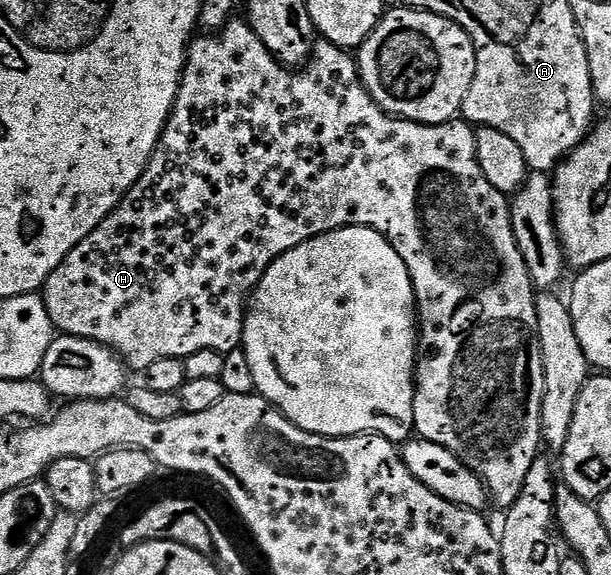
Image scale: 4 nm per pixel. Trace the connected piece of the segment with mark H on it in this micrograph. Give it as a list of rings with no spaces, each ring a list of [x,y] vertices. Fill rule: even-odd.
[[[230,20],[225,28],[216,35],[201,36],[194,36],[190,44],[189,55],[185,60],[185,74],[181,77],[181,89],[177,92],[177,101],[173,104],[173,114],[171,114],[169,122],[165,125],[165,131],[161,135],[161,142],[158,143],[157,150],[153,152],[153,158],[149,160],[149,166],[143,171],[141,178],[131,187],[129,194],[115,207],[115,211],[111,211],[111,215],[107,215],[107,219],[103,219],[103,223],[99,223],[99,227],[95,227],[95,231],[91,231],[91,235],[87,235],[87,239],[83,239],[83,243],[79,243],[75,247],[75,251],[71,251],[71,255],[67,255],[67,259],[63,259],[63,263],[59,263],[59,267],[55,271],[51,271],[51,275],[46,279],[43,286],[43,296],[47,311],[53,320],[54,330],[71,337],[82,337],[88,341],[97,341],[101,345],[109,346],[115,353],[124,358],[130,370],[141,369],[141,371],[148,371],[151,363],[155,363],[158,359],[167,359],[168,357],[184,359],[195,355],[195,351],[203,351],[204,349],[214,349],[220,353],[227,354],[241,345],[243,331],[245,330],[245,310],[250,297],[253,296],[254,289],[263,279],[263,275],[271,262],[279,259],[279,255],[299,247],[299,243],[303,243],[307,239],[318,237],[324,233],[330,233],[336,229],[342,229],[345,225],[350,224],[349,209],[353,209],[352,220],[358,225],[367,225],[370,229],[378,229],[380,233],[385,234],[385,238],[400,251],[403,263],[407,263],[409,273],[413,276],[413,290],[417,293],[417,308],[419,310],[419,356],[415,370],[415,392],[413,395],[415,399],[415,419],[413,420],[413,425],[416,436],[423,441],[439,443],[439,447],[447,447],[452,453],[462,454],[465,460],[473,466],[473,470],[489,486],[490,498],[494,502],[498,501],[502,507],[513,505],[523,491],[523,483],[527,479],[527,471],[531,471],[531,467],[537,462],[539,456],[537,448],[542,448],[543,445],[545,356],[541,350],[541,336],[539,335],[539,315],[537,314],[537,298],[539,293],[535,288],[533,276],[529,273],[529,268],[523,257],[523,251],[515,237],[510,198],[506,194],[499,192],[495,187],[491,187],[491,183],[487,181],[487,175],[483,175],[483,167],[479,165],[479,159],[477,158],[477,134],[474,126],[461,119],[454,119],[442,125],[420,125],[414,121],[402,121],[400,117],[386,113],[378,105],[376,96],[366,89],[364,82],[361,81],[361,70],[358,68],[356,56],[352,52],[340,49],[338,45],[333,45],[327,40],[322,40],[314,48],[312,58],[304,66],[303,71],[294,71],[292,68],[282,65],[274,57],[273,53],[261,42],[259,35],[253,30],[252,24],[248,20]]]

